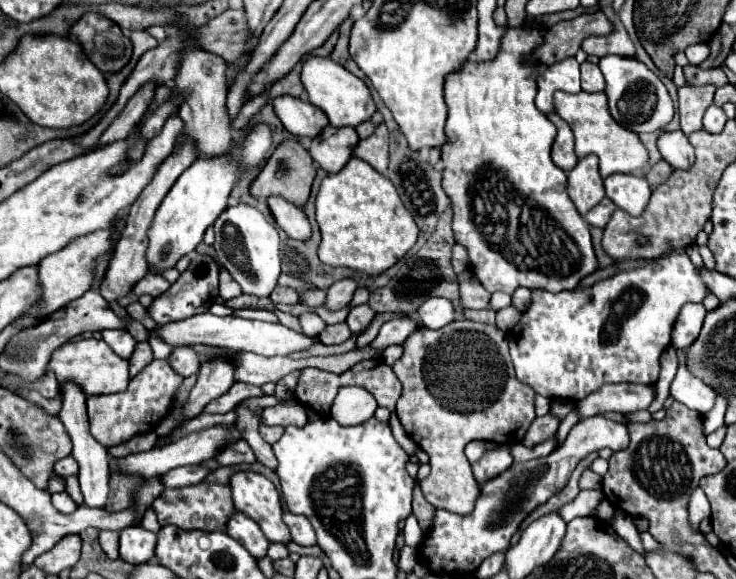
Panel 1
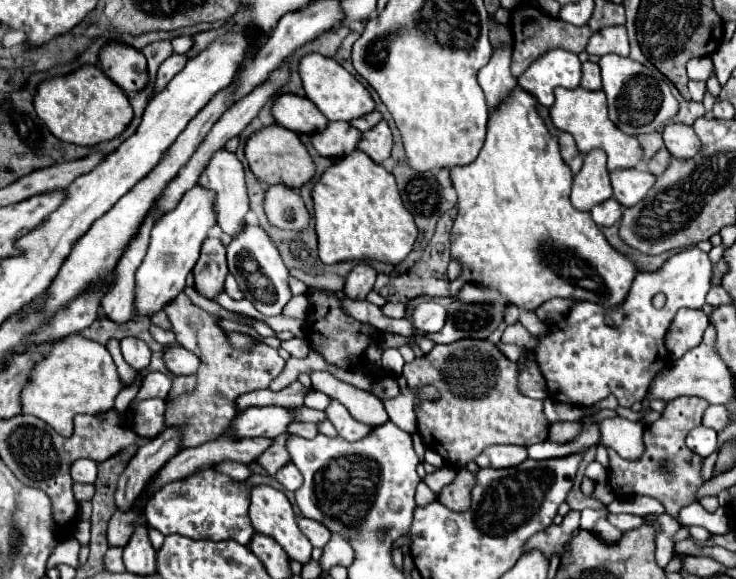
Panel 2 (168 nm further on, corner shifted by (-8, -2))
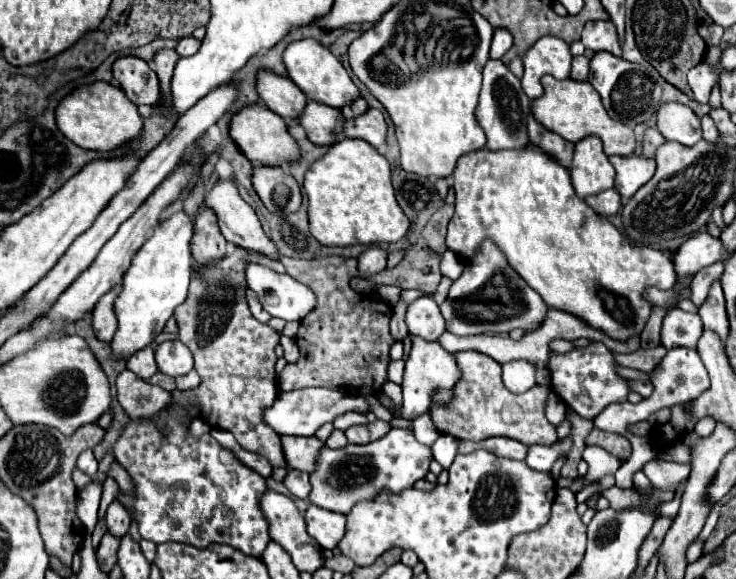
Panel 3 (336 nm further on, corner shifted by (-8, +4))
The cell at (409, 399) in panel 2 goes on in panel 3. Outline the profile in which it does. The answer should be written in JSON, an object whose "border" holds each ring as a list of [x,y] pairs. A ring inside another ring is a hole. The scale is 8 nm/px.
{"border":[[[409,335],[409,337],[413,341],[413,349],[411,349],[409,359],[405,363],[405,375],[403,375],[403,383],[401,383],[403,401],[397,409],[389,409],[389,411],[411,423],[429,409],[437,391],[451,389],[457,383],[461,373],[457,369],[453,355],[449,351],[445,351],[437,341],[421,341],[421,337],[413,337],[413,335]]]}

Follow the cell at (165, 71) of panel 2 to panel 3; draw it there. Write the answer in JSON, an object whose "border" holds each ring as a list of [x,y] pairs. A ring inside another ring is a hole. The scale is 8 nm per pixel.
{"border":[[[183,37],[179,43],[177,43],[177,47],[175,47],[175,51],[183,57],[189,57],[189,55],[193,55],[193,53],[197,53],[197,49],[199,49],[199,45],[201,45],[201,41],[197,41],[195,37]]]}

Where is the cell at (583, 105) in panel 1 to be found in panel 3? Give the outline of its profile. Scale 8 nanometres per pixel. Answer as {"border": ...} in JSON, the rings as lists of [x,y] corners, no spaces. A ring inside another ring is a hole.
{"border":[[[545,75],[541,83],[545,87],[545,93],[533,101],[533,115],[537,121],[541,121],[543,127],[565,137],[571,143],[577,143],[589,135],[597,135],[603,141],[605,155],[621,155],[621,157],[633,155],[635,151],[633,129],[621,125],[621,121],[613,121],[611,117],[607,117],[599,93],[589,83],[577,83],[573,79],[559,81],[551,75]]]}

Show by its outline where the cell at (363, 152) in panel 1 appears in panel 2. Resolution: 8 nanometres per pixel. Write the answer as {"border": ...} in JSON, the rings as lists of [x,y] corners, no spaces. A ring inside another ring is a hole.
{"border":[[[379,121],[371,131],[365,131],[361,135],[361,141],[357,143],[357,149],[367,153],[375,163],[383,163],[391,153],[393,137],[387,121]]]}

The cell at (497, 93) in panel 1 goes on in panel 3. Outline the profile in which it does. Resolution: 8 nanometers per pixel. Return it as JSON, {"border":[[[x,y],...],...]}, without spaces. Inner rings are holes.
{"border":[[[533,143],[519,149],[479,149],[463,155],[453,171],[453,181],[457,201],[447,231],[447,247],[451,251],[469,259],[481,249],[485,239],[493,241],[497,249],[505,253],[509,265],[549,307],[573,313],[591,327],[603,329],[613,339],[627,339],[643,331],[651,313],[649,303],[641,297],[645,287],[655,285],[659,289],[671,289],[677,281],[669,257],[651,247],[629,243],[615,225],[597,215],[575,195],[567,169]]]}

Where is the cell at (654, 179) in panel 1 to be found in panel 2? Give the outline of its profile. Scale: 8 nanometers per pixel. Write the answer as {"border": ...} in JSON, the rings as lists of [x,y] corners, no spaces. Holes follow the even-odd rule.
{"border":[[[663,147],[663,149],[659,149],[651,159],[649,159],[649,163],[647,163],[647,167],[649,167],[649,171],[653,173],[653,175],[661,175],[663,171],[665,171],[665,167],[667,167],[667,161],[669,161],[669,157],[671,157],[671,153]]]}

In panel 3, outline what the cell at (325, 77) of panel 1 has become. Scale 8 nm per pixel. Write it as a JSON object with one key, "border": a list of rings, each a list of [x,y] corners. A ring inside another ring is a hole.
{"border":[[[301,39],[301,41],[293,41],[285,53],[283,53],[283,61],[285,67],[289,71],[289,77],[293,79],[293,83],[307,95],[307,99],[311,101],[319,101],[323,105],[329,107],[345,107],[351,105],[353,101],[357,101],[361,97],[357,85],[353,83],[353,79],[349,77],[349,73],[345,71],[345,67],[341,65],[341,61],[321,43],[317,43],[315,39]]]}

